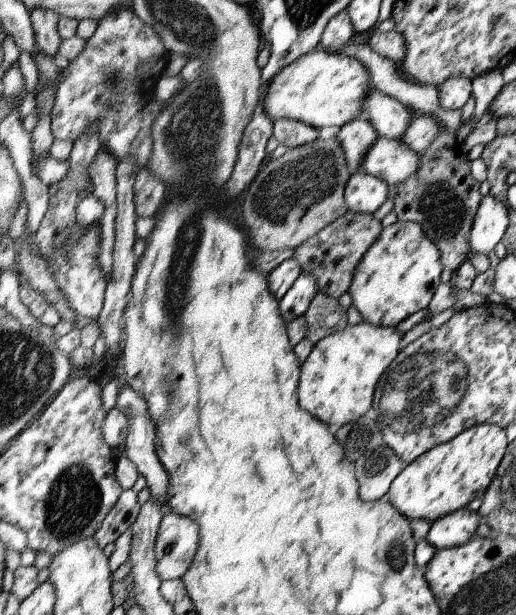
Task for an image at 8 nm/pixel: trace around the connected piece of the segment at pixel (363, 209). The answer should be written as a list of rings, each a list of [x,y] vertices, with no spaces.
[[[363,170],[350,175],[344,190],[349,211],[372,214],[387,200],[388,183]]]

